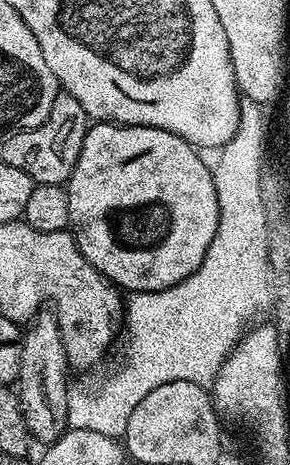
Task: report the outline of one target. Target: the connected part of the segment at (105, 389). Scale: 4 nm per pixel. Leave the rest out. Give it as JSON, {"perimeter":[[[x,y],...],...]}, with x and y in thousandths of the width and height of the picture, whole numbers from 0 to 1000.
{"perimeter":[[[855,211],[834,213],[828,269],[814,277],[807,292],[748,327],[752,353],[734,353],[731,359],[738,396],[745,398],[745,424],[752,426],[752,490],[745,492],[745,510],[731,514],[731,527],[717,531],[717,544],[703,553],[703,561],[690,566],[690,578],[676,578],[676,587],[634,596],[634,604],[621,604],[579,622],[469,626],[445,637],[441,649],[428,660],[428,727],[417,731],[417,738],[424,735],[421,774],[410,776],[407,791],[397,798],[372,800],[369,806],[338,809],[324,806],[338,802],[317,802],[307,804],[317,809],[303,815],[252,817],[241,824],[241,843],[234,845],[234,912],[241,918],[317,923],[331,931],[359,931],[372,940],[407,944],[431,938],[441,923],[441,897],[455,897],[455,880],[469,880],[469,871],[483,871],[483,862],[497,862],[497,854],[510,854],[510,845],[524,845],[524,837],[538,837],[548,828],[579,828],[579,819],[662,819],[676,828],[721,834],[759,802],[772,776],[800,759],[807,744],[831,733],[852,705],[893,684],[897,665],[917,652],[917,495],[914,482],[903,480],[903,428],[893,409],[897,344],[903,344],[903,331],[924,323],[924,310],[917,310],[917,245],[921,241],[893,222],[872,222]]]}

